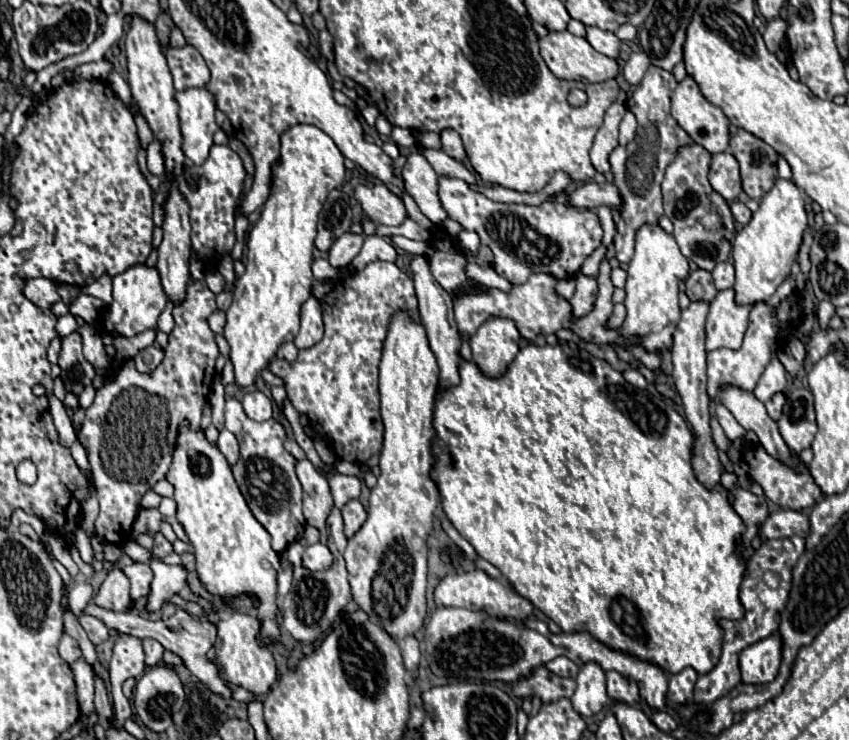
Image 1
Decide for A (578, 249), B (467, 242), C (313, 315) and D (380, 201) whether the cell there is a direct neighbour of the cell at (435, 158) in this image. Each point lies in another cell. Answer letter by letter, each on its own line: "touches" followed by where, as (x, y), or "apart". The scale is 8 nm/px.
A: touches (455, 177)
B: apart
C: apart
D: apart

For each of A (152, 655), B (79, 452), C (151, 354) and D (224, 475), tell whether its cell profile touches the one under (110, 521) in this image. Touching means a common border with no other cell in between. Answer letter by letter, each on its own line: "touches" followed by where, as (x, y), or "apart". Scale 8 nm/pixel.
A: apart
B: touches (86, 454)
C: touches (154, 369)
D: touches (177, 442)

